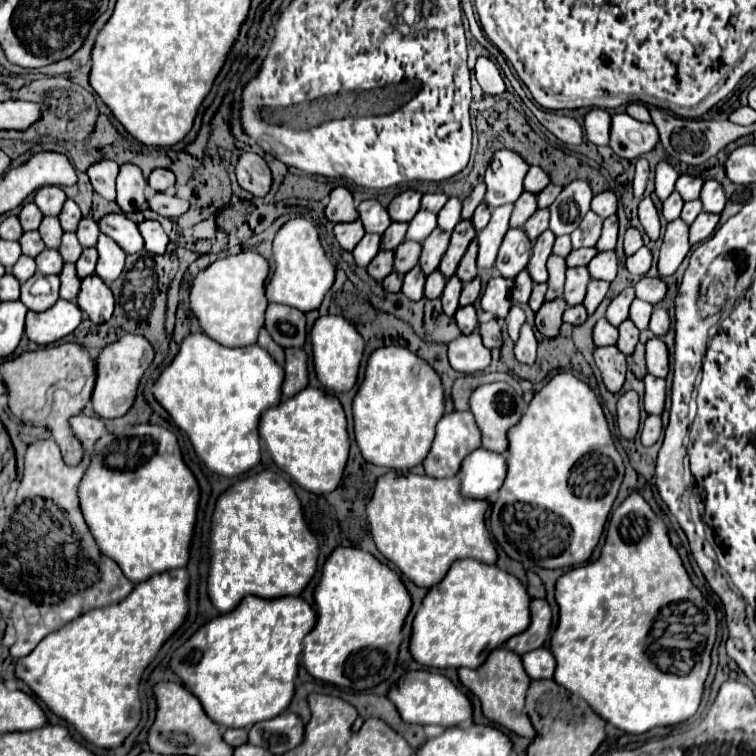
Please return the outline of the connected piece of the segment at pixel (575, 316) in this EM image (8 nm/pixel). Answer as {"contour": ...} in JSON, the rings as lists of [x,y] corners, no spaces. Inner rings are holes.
{"contour":[[[577,304],[577,306],[569,306],[563,314],[563,322],[569,322],[573,326],[577,324],[583,324],[587,320],[587,312],[585,312],[585,306],[583,304]]]}

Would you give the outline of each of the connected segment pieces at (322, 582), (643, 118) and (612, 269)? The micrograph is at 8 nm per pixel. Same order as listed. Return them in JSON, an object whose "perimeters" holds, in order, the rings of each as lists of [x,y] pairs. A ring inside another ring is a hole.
{"perimeters":[[[[335,548],[313,590],[317,622],[305,636],[301,664],[323,682],[367,690],[391,676],[397,662],[399,634],[411,610],[411,598],[399,576],[375,556],[357,548]]],[[[629,104],[627,114],[637,118],[639,122],[651,122],[651,116],[649,116],[649,112],[647,112],[647,108],[643,104]]],[[[613,250],[609,252],[599,252],[591,262],[589,262],[589,274],[595,280],[615,280],[617,274],[617,256]]]]}

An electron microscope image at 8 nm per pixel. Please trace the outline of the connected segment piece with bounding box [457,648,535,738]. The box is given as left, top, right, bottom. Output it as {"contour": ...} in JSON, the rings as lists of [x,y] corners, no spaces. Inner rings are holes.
{"contour":[[[495,648],[479,668],[475,668],[475,670],[459,668],[457,676],[459,676],[459,682],[479,698],[485,718],[489,718],[491,722],[495,722],[499,726],[509,728],[511,732],[515,732],[519,736],[527,736],[527,738],[535,736],[531,722],[519,720],[519,716],[521,716],[519,712],[525,706],[525,692],[527,692],[527,686],[531,680],[527,676],[527,672],[523,670],[519,654],[515,654],[507,648]]]}

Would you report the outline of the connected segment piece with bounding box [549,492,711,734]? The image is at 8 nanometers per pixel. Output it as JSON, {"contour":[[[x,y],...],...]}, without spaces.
{"contour":[[[633,492],[613,510],[601,556],[595,562],[571,568],[555,582],[559,620],[549,640],[549,650],[557,662],[553,680],[565,690],[581,696],[607,724],[629,734],[643,734],[655,726],[671,726],[691,718],[701,702],[711,656],[701,656],[701,660],[697,660],[697,668],[693,668],[689,676],[669,676],[669,672],[661,672],[661,668],[645,656],[645,636],[649,636],[649,624],[653,624],[653,616],[657,616],[665,604],[673,604],[673,600],[709,604],[691,584],[677,550],[669,542],[665,522],[653,514],[641,494]]]}

